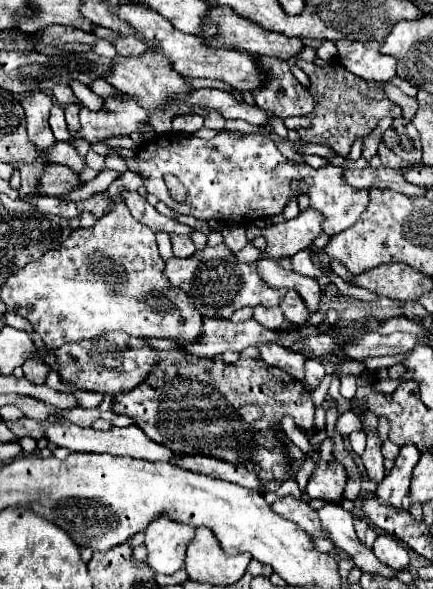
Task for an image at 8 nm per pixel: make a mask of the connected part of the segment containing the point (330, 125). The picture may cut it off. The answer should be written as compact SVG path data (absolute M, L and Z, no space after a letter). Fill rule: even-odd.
M298 61L298 67L310 77L308 91L314 97L314 111L308 113L308 119L312 125L308 129L298 129L298 135L304 141L322 143L322 145L332 147L340 155L348 155L358 135L372 133L378 121L386 115L392 115L392 117L400 115L400 109L388 101L388 97L380 91L376 83L368 83L362 77L348 73L342 65L318 67L314 63Z

